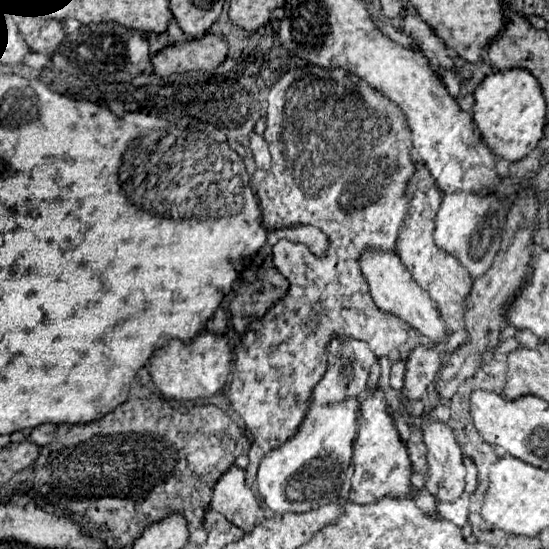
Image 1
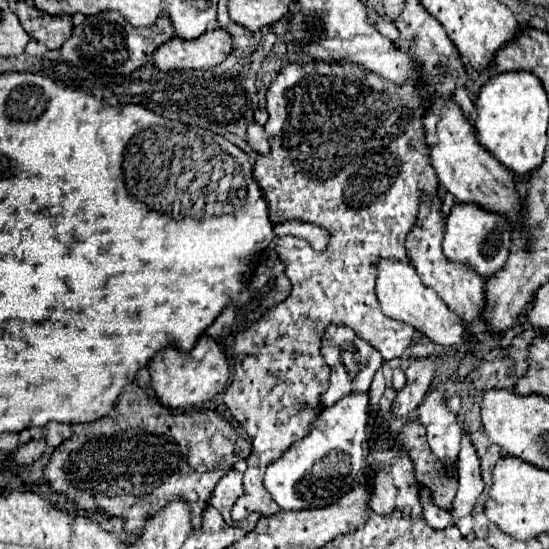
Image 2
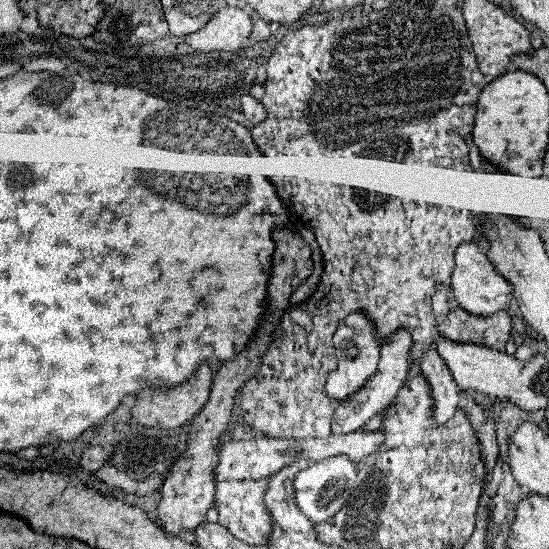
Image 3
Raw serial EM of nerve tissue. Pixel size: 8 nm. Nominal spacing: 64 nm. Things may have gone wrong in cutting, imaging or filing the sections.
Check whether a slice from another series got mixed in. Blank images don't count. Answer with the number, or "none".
none

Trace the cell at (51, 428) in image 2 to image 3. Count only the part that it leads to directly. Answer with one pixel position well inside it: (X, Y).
(94, 459)

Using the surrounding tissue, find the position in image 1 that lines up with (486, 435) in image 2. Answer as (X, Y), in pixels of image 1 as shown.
(487, 440)

